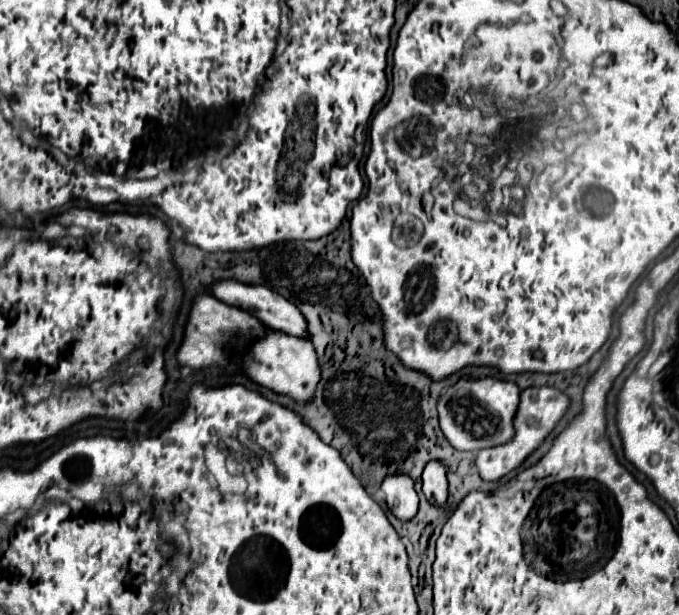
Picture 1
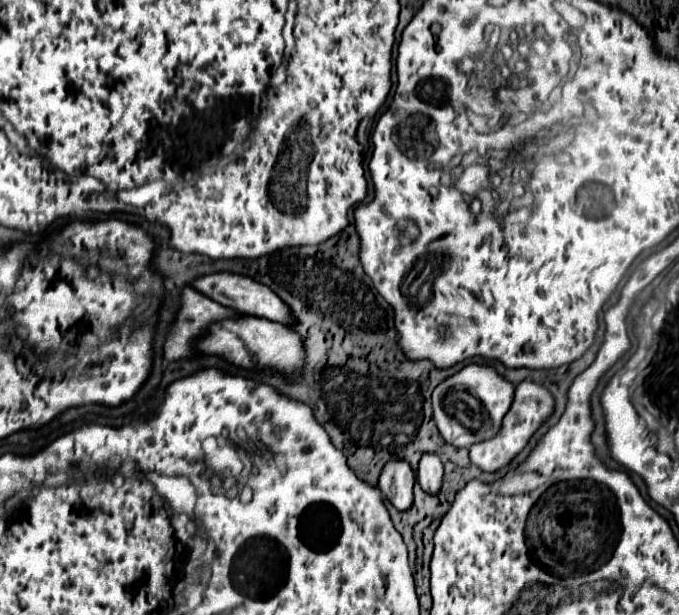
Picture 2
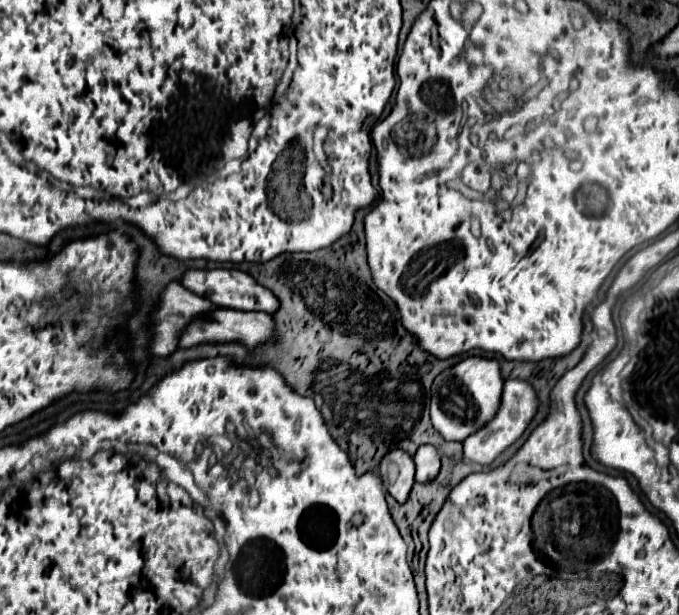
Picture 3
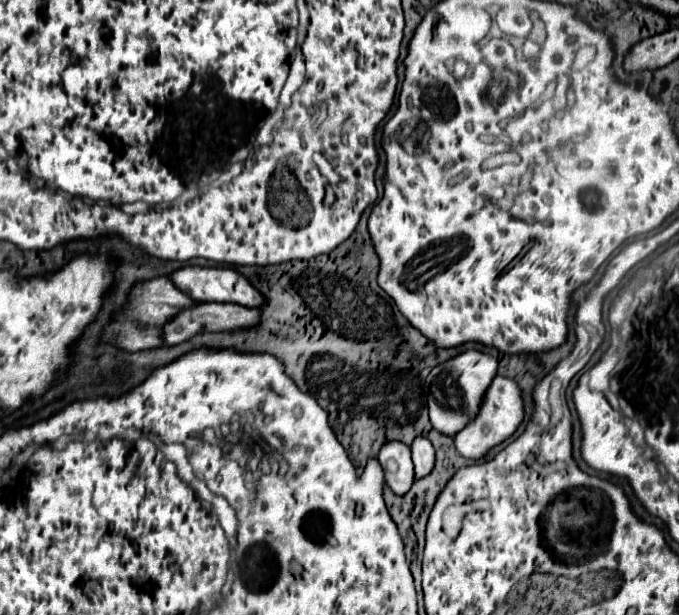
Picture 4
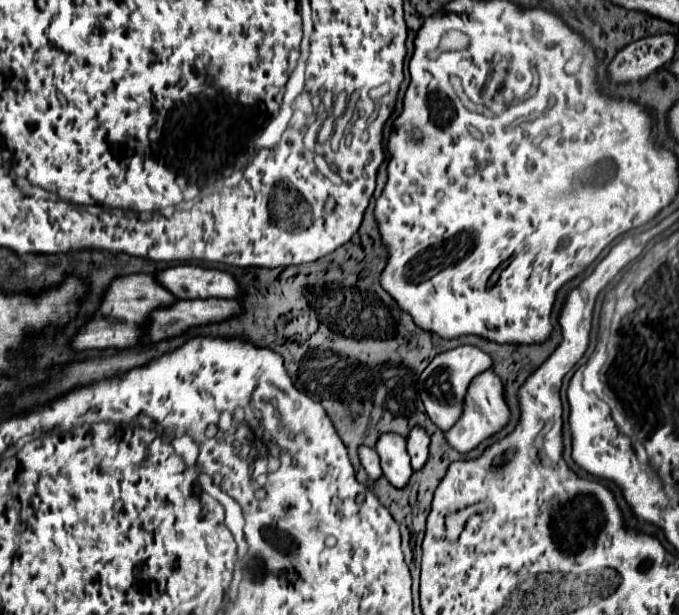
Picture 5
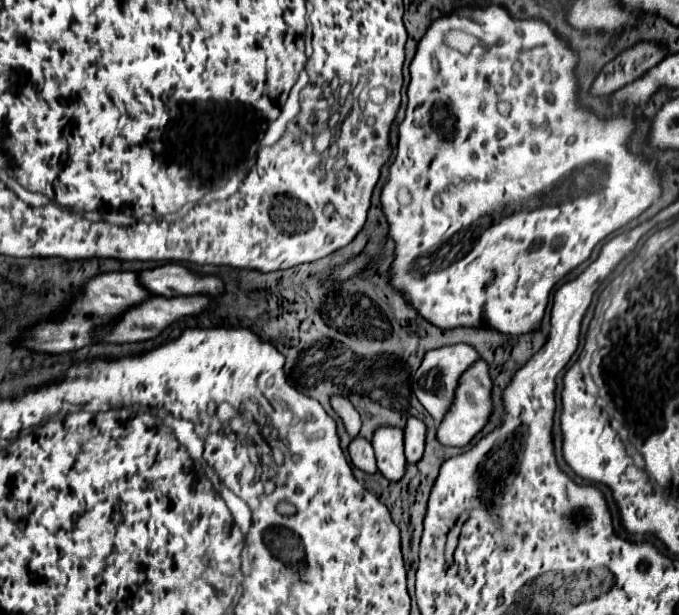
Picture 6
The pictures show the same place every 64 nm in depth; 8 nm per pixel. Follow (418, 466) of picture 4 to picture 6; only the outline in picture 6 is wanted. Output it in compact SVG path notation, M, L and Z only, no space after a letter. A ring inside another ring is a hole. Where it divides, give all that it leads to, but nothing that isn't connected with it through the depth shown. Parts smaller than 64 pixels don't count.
M408 420L404 426L404 448L406 448L406 460L408 462L418 462L422 452L424 452L424 436L426 436L426 426L422 420Z

